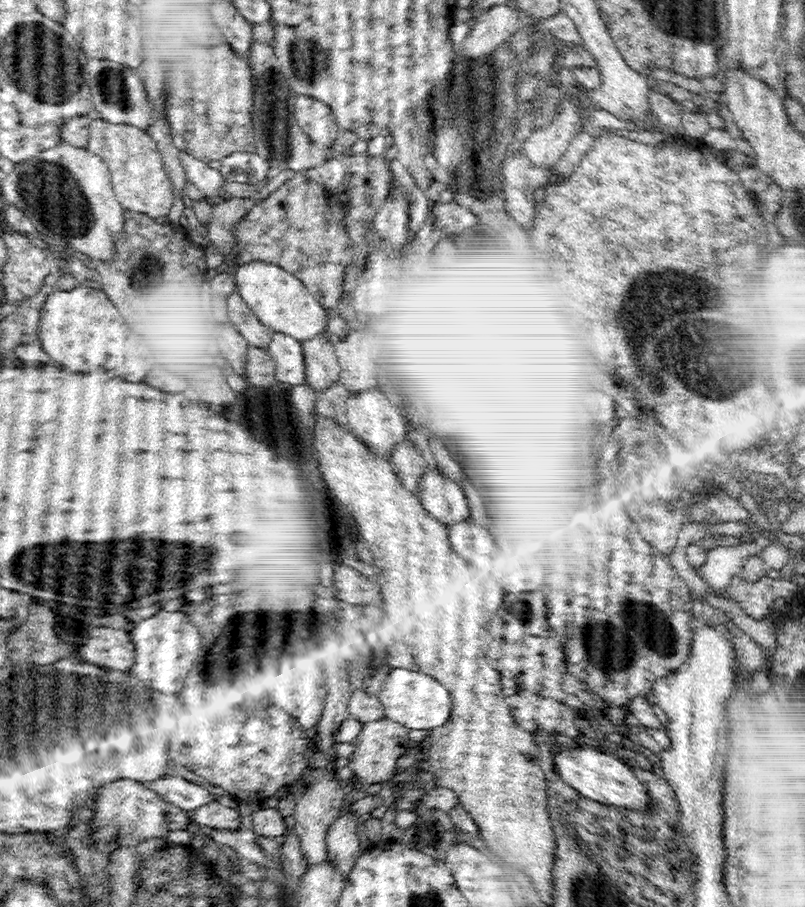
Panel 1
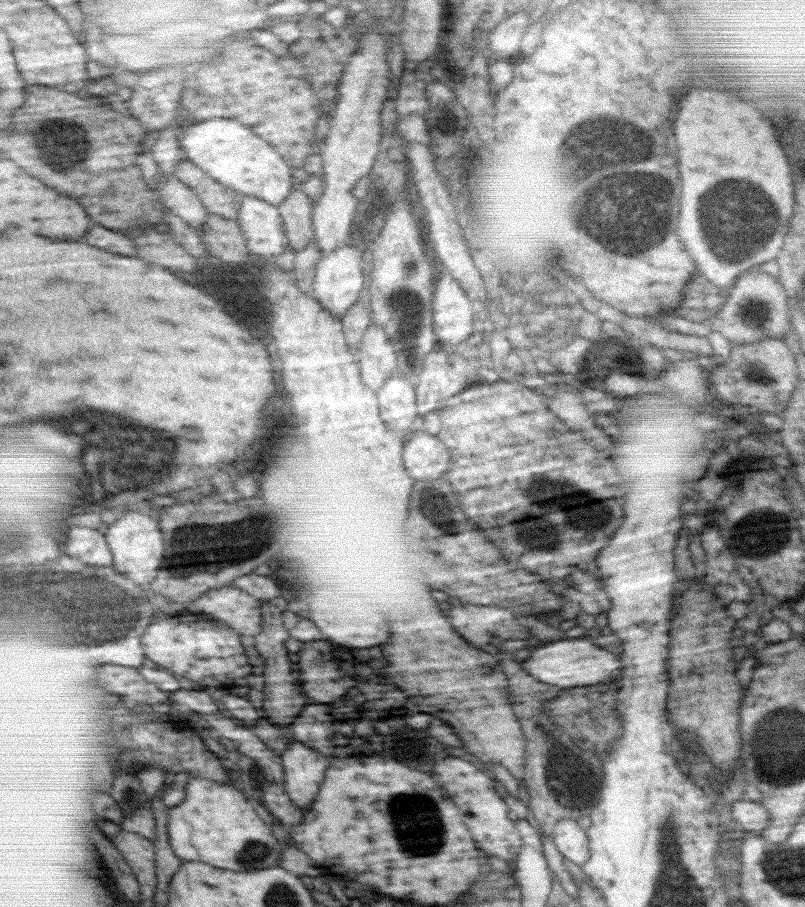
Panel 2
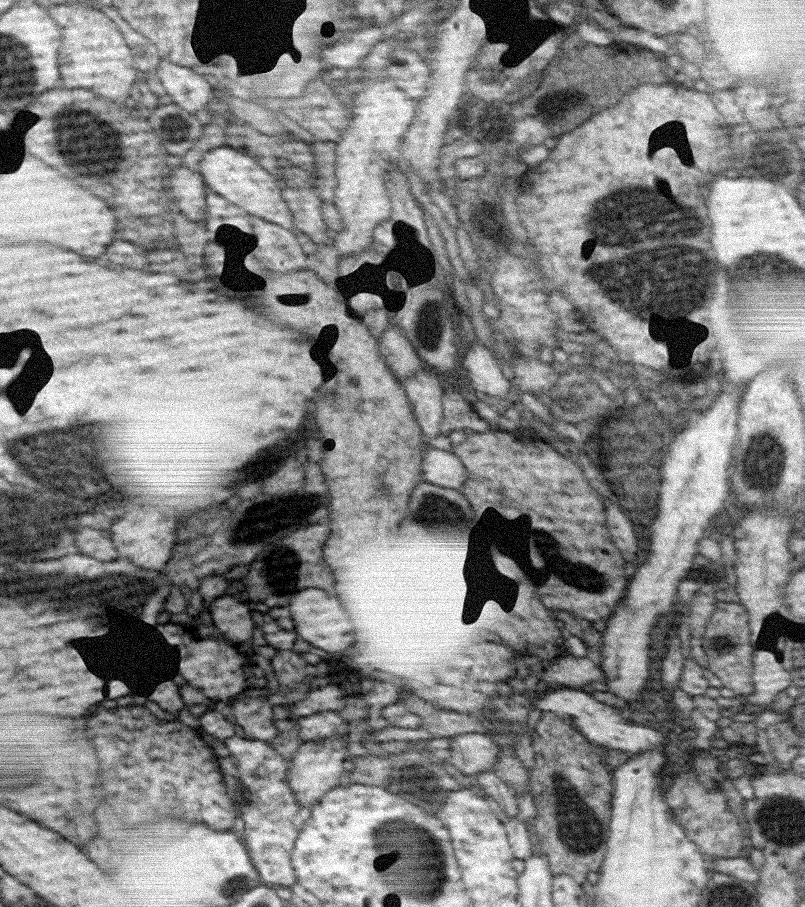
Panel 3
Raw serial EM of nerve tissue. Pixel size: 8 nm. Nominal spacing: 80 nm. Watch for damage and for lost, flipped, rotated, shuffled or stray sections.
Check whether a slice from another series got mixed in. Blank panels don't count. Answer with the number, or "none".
none

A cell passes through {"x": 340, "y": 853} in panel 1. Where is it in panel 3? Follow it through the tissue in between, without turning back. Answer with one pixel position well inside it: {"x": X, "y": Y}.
{"x": 327, "y": 725}

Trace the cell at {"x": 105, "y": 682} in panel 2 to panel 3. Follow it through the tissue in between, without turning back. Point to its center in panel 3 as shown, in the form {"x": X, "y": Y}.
{"x": 166, "y": 692}

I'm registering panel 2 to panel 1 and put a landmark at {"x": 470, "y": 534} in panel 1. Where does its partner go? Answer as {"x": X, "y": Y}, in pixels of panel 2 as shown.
{"x": 392, "y": 404}

